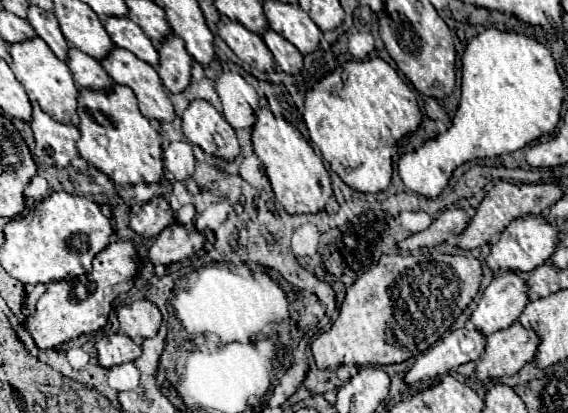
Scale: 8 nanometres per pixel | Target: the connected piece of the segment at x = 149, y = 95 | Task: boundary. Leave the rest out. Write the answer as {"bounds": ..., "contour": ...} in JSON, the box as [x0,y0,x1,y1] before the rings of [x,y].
{"bounds":[102,48,174,122],"contour":[[[114,48],[110,56],[102,60],[102,66],[116,84],[132,88],[132,92],[138,98],[140,112],[148,120],[160,120],[160,122],[174,120],[174,108],[168,98],[168,92],[150,64],[142,62],[128,50]]]}

